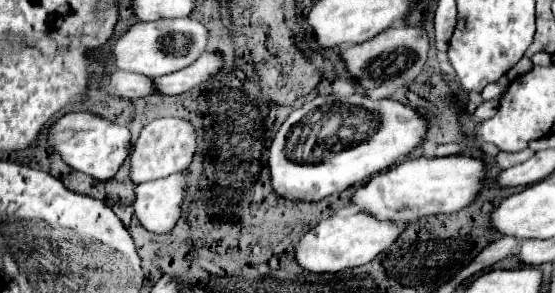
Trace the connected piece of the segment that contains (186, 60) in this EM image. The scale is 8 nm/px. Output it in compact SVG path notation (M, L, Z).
M190 18L136 22L110 48L112 64L116 70L136 72L148 78L172 74L190 66L204 52L206 36L208 36L208 30L200 22Z

